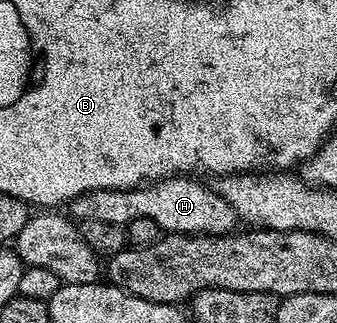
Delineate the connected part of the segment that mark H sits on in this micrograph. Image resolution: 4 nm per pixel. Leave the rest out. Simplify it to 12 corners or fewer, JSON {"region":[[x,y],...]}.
{"region":[[187,175],[72,201],[77,221],[161,233],[225,235],[237,227],[223,196]]}

